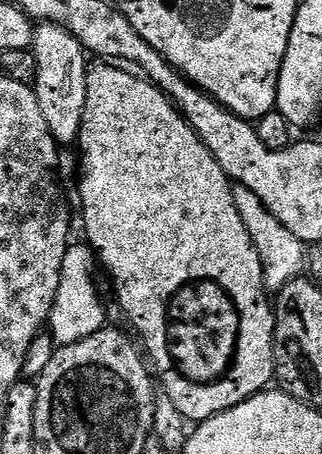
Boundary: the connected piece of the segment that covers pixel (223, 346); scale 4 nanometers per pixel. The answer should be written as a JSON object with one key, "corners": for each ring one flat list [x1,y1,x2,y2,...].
{"corners":[[116,63,96,64,93,64,88,70,86,107,82,115,82,127,78,138,80,205,84,208,84,229,88,232,86,241,94,250,99,264,103,268,104,265,108,268,108,273,112,276,113,283,116,284,116,297,120,300,120,309,128,316,129,323,140,332,139,340,142,345,142,340,144,340,143,348,150,358,153,370,160,369,164,365,164,333,168,336,168,353,172,356,180,377,166,378,162,391,170,395,170,403,174,403,174,407,189,423,199,423,222,411,230,411,230,407,250,399,256,393,265,392,273,384,276,372,274,367,276,314,273,302,270,300,269,290,264,284,262,259,258,255,258,247,254,247,254,239,250,239,250,231,246,231,246,223,242,223,242,215,238,215,238,207,234,207,233,182,224,174,222,167,214,159,214,155,210,155,210,151,204,146,200,136,188,126,183,113,176,110,170,98,157,85,153,85,143,76]]}

